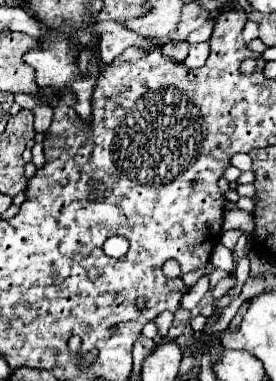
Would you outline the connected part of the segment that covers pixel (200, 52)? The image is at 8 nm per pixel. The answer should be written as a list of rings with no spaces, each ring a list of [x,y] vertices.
[[[194,43],[194,45],[190,45],[190,53],[184,59],[184,65],[190,69],[198,69],[202,63],[206,63],[208,53],[210,53],[208,43]]]

